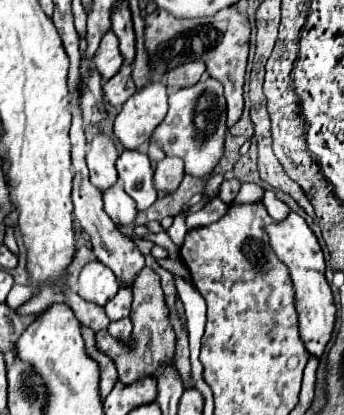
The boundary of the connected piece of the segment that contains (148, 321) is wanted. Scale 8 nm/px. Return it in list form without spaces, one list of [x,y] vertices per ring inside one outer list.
[[[145,267],[139,273],[139,279],[135,279],[131,321],[133,321],[133,329],[135,329],[135,343],[131,345],[131,349],[119,349],[119,341],[111,339],[107,330],[95,333],[97,349],[113,359],[113,363],[119,371],[119,381],[121,383],[137,381],[143,375],[155,377],[159,367],[163,367],[165,363],[169,363],[169,365],[175,363],[175,331],[169,323],[169,309],[167,309],[167,303],[165,303],[165,295],[161,291],[159,275],[149,267]]]

